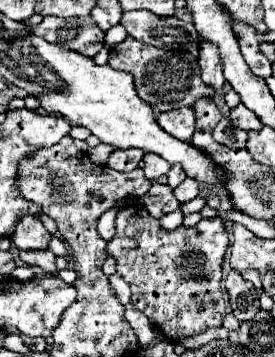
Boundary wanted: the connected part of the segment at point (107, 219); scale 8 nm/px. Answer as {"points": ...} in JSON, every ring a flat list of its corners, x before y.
{"points":[[127,198,127,200,123,200,119,206,113,206,113,208,109,208,107,212,103,212,103,216,99,218,99,234,105,238,105,240,111,240,113,236,115,236,115,216,117,216,117,212,125,206,125,204,129,204,129,202,133,202,135,198]]}

